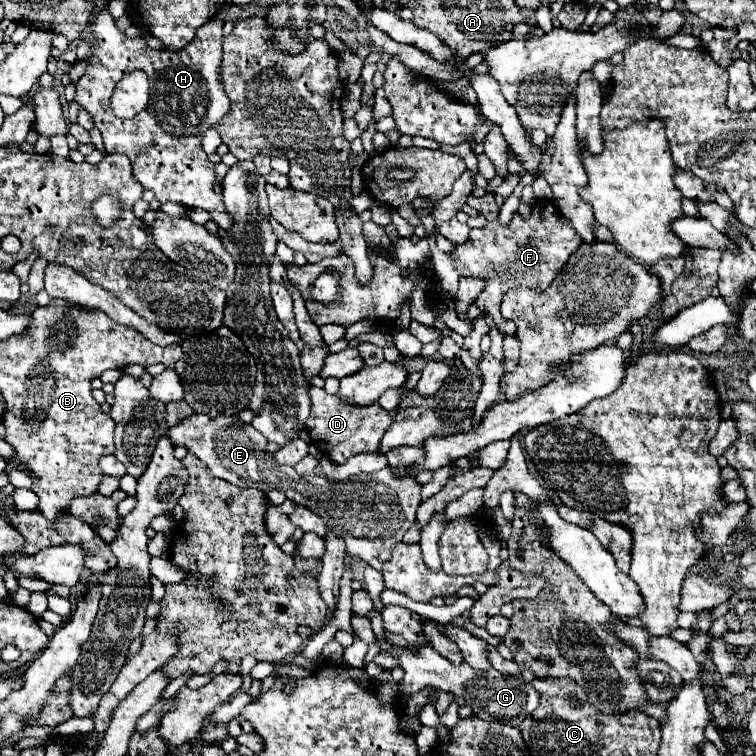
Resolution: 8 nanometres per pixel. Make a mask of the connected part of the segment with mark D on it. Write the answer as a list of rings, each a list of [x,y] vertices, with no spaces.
[[[309,387],[309,397],[311,397],[311,415],[305,427],[315,447],[335,465],[343,465],[353,455],[377,451],[381,437],[385,435],[387,427],[393,421],[391,413],[385,411],[379,403],[365,405],[365,407],[349,405],[341,401],[337,395],[329,395],[323,387]]]

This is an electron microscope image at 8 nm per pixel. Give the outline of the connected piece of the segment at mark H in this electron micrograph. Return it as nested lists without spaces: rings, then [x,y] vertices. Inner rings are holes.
[[[101,9],[91,25],[91,31],[95,35],[95,45],[93,45],[93,55],[89,57],[89,65],[85,75],[77,81],[77,93],[75,93],[75,101],[93,117],[95,127],[101,131],[103,135],[103,143],[105,143],[105,151],[107,153],[123,153],[131,159],[133,163],[133,175],[135,179],[145,187],[155,191],[155,197],[165,203],[165,201],[175,201],[181,203],[185,207],[199,207],[205,209],[211,219],[219,225],[221,231],[229,231],[233,227],[233,217],[229,217],[229,213],[225,213],[225,205],[221,201],[221,197],[213,191],[215,185],[215,165],[209,161],[209,157],[205,155],[203,147],[201,147],[201,139],[203,139],[203,131],[211,129],[215,123],[219,123],[227,111],[229,111],[229,97],[225,95],[225,89],[221,85],[221,33],[223,21],[219,17],[209,19],[205,25],[201,25],[193,37],[193,41],[189,45],[185,45],[185,49],[179,51],[155,51],[151,49],[143,37],[127,37],[123,35],[117,27],[115,27],[115,19],[111,17],[109,9]],[[131,71],[145,71],[149,77],[149,85],[151,85],[151,97],[147,107],[135,115],[133,119],[117,119],[111,109],[109,109],[109,99],[111,93],[115,89],[115,85],[123,79],[123,75],[131,73]]]

